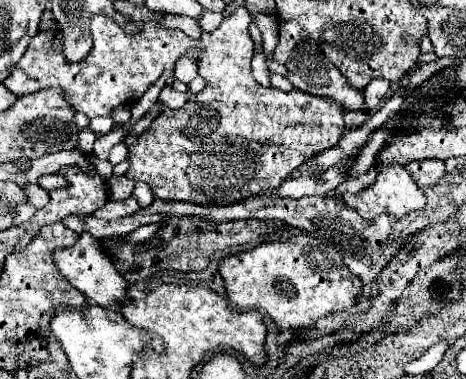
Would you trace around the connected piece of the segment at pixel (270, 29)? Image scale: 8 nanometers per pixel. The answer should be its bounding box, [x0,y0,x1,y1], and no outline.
[255,17,277,61]

